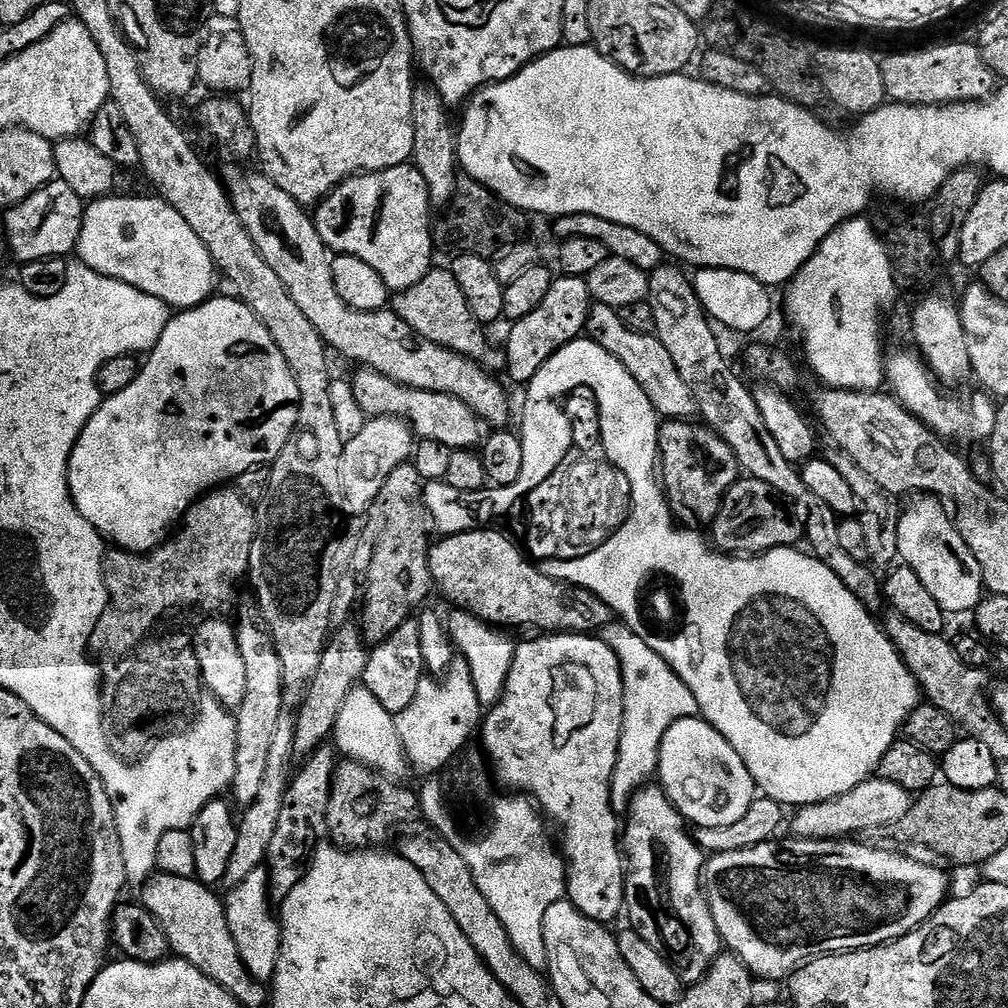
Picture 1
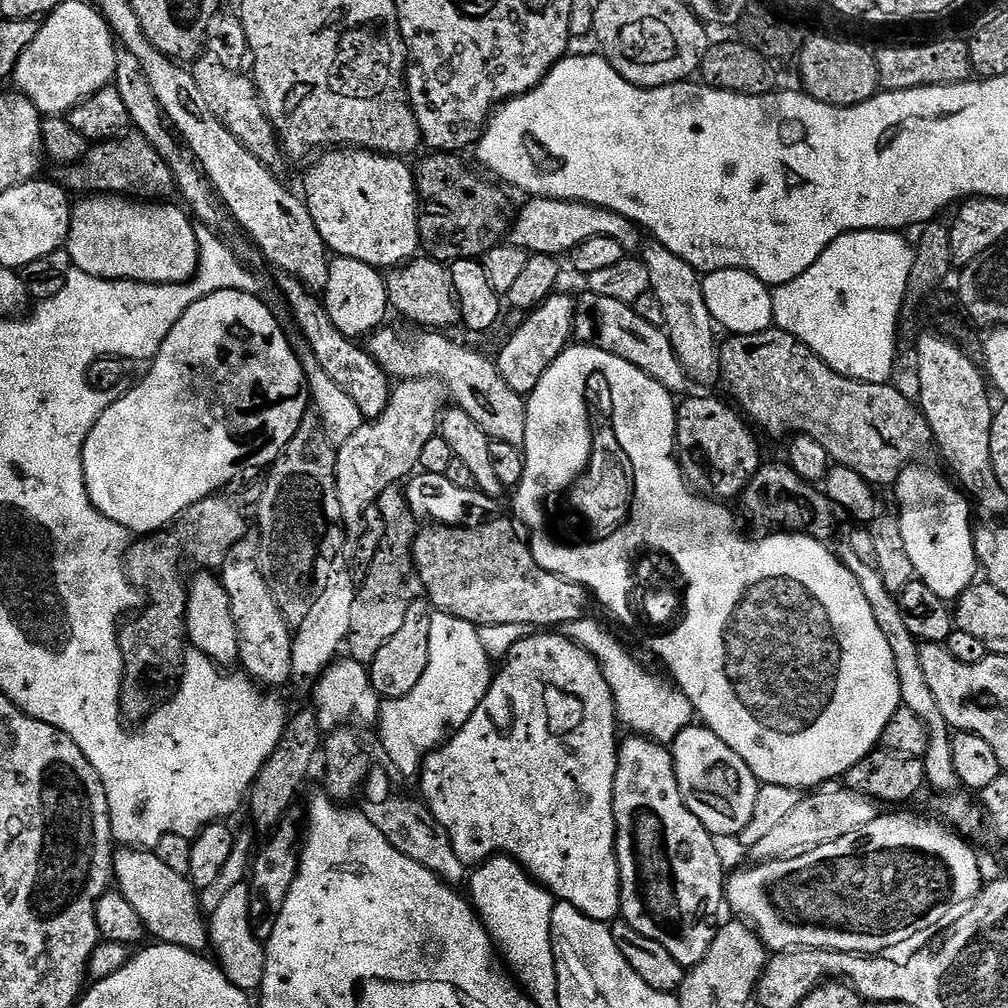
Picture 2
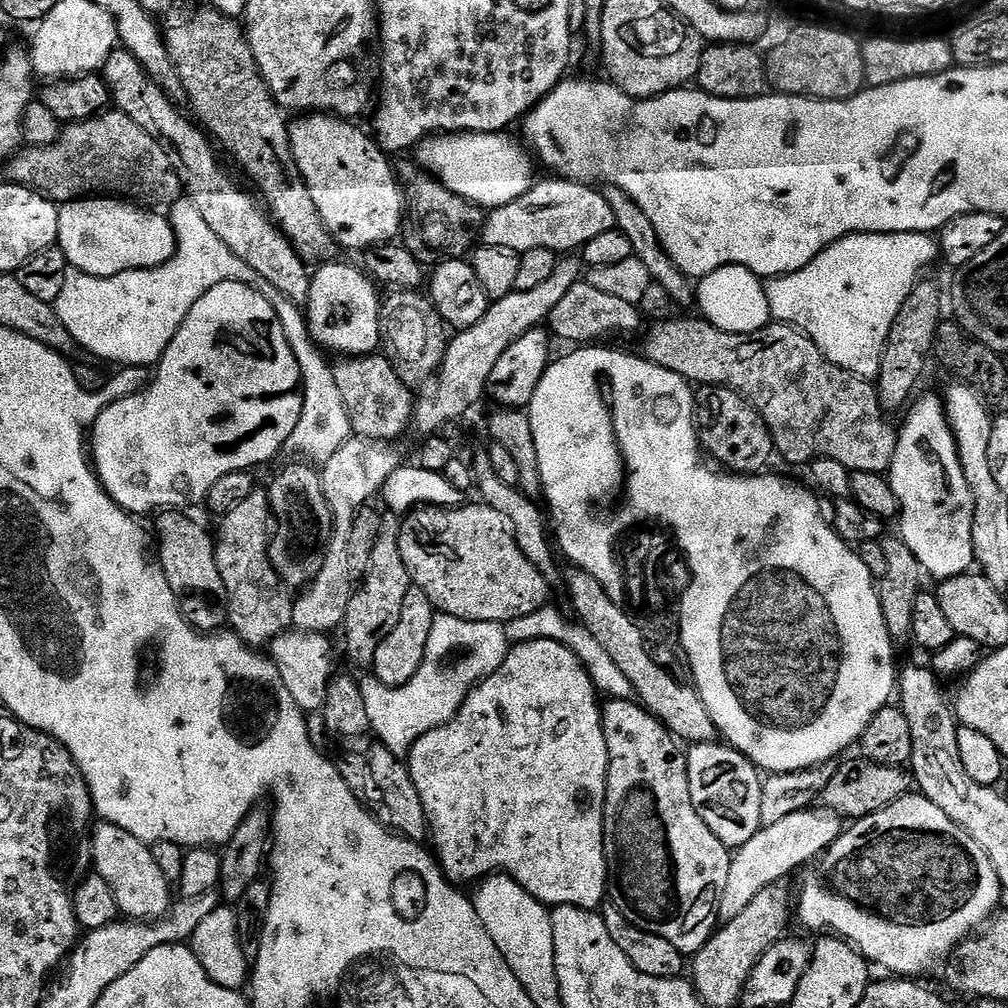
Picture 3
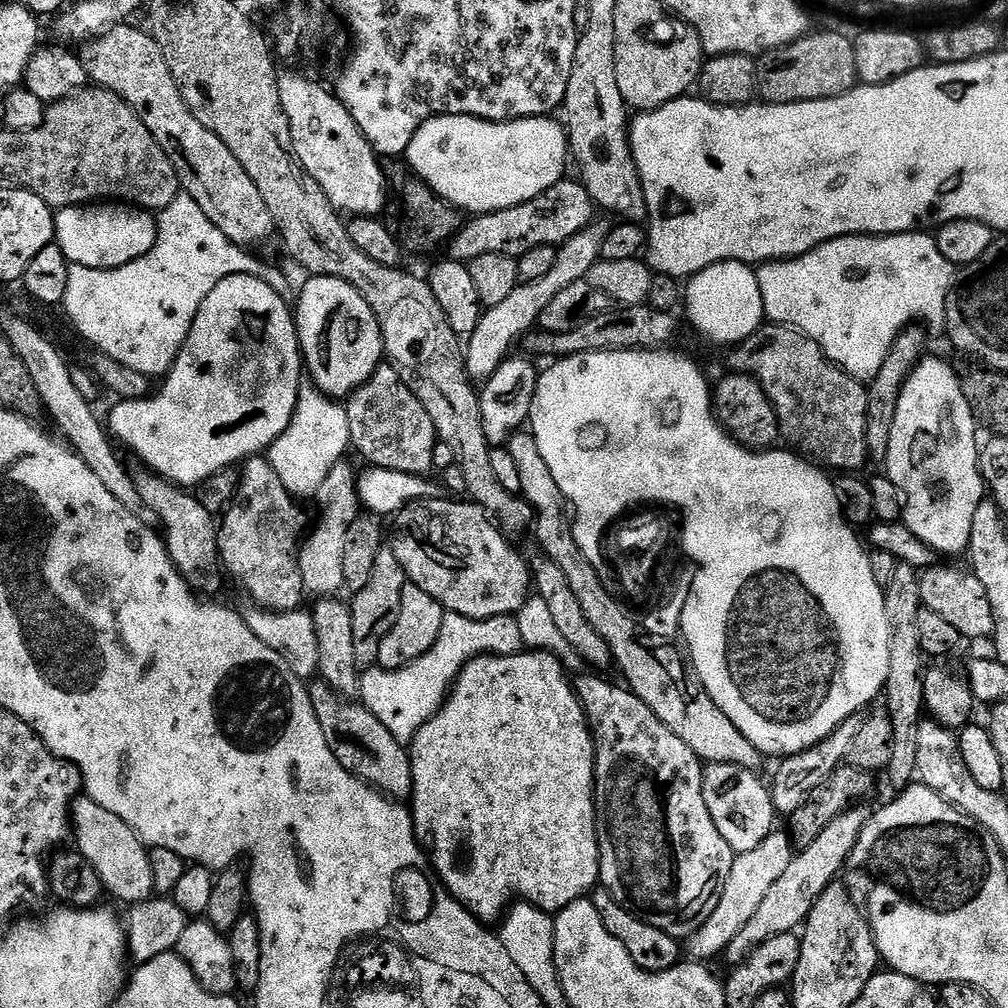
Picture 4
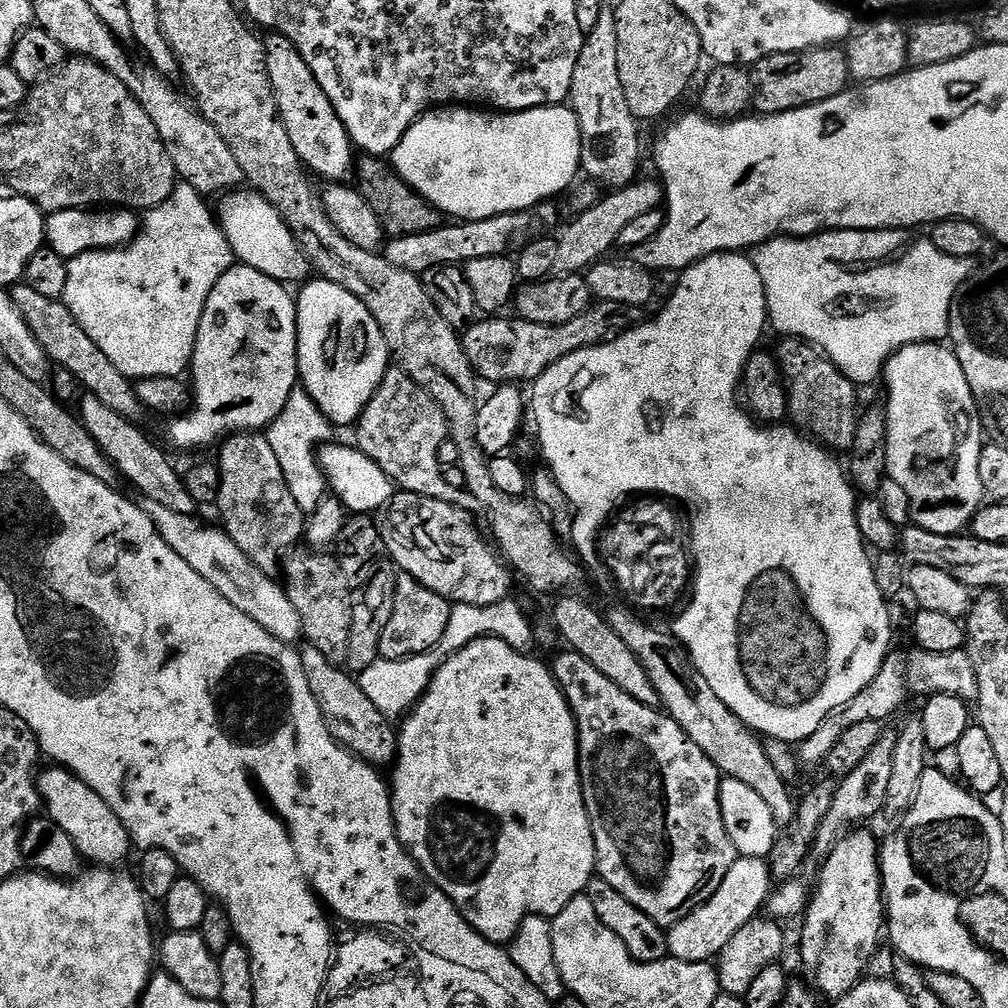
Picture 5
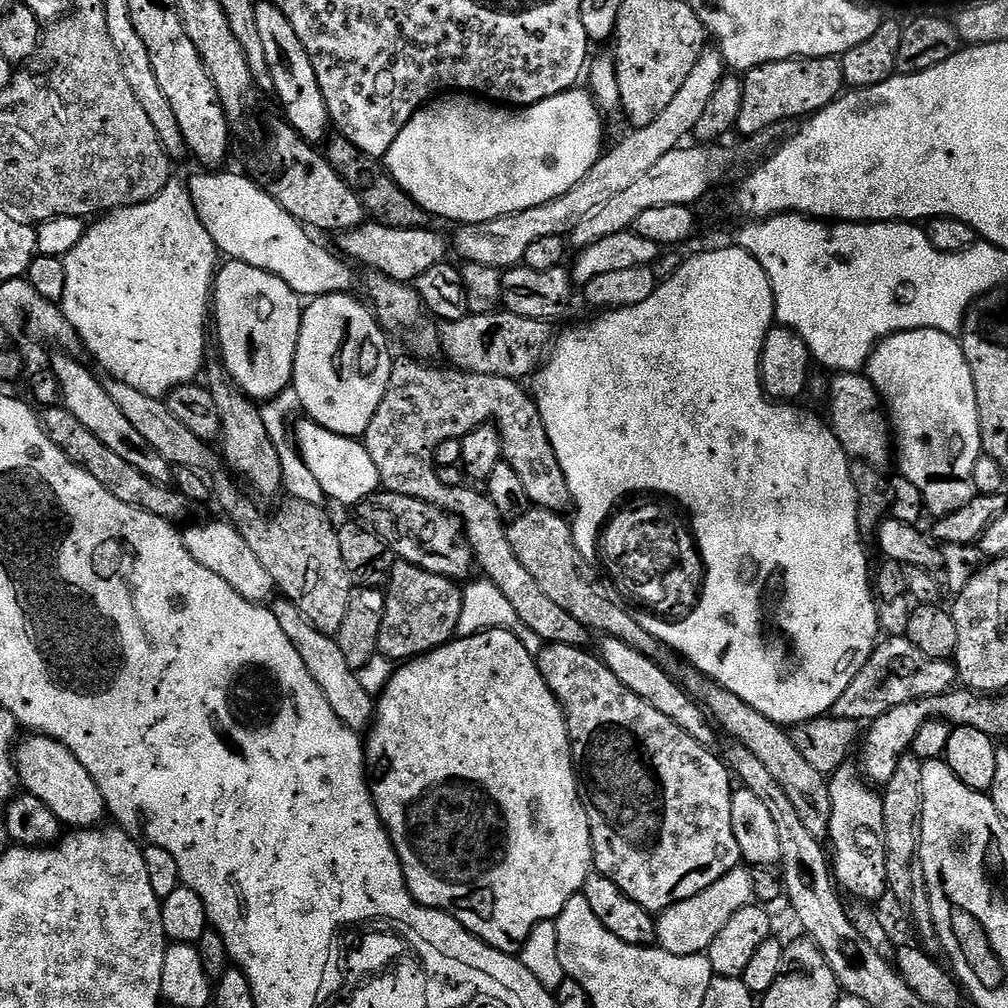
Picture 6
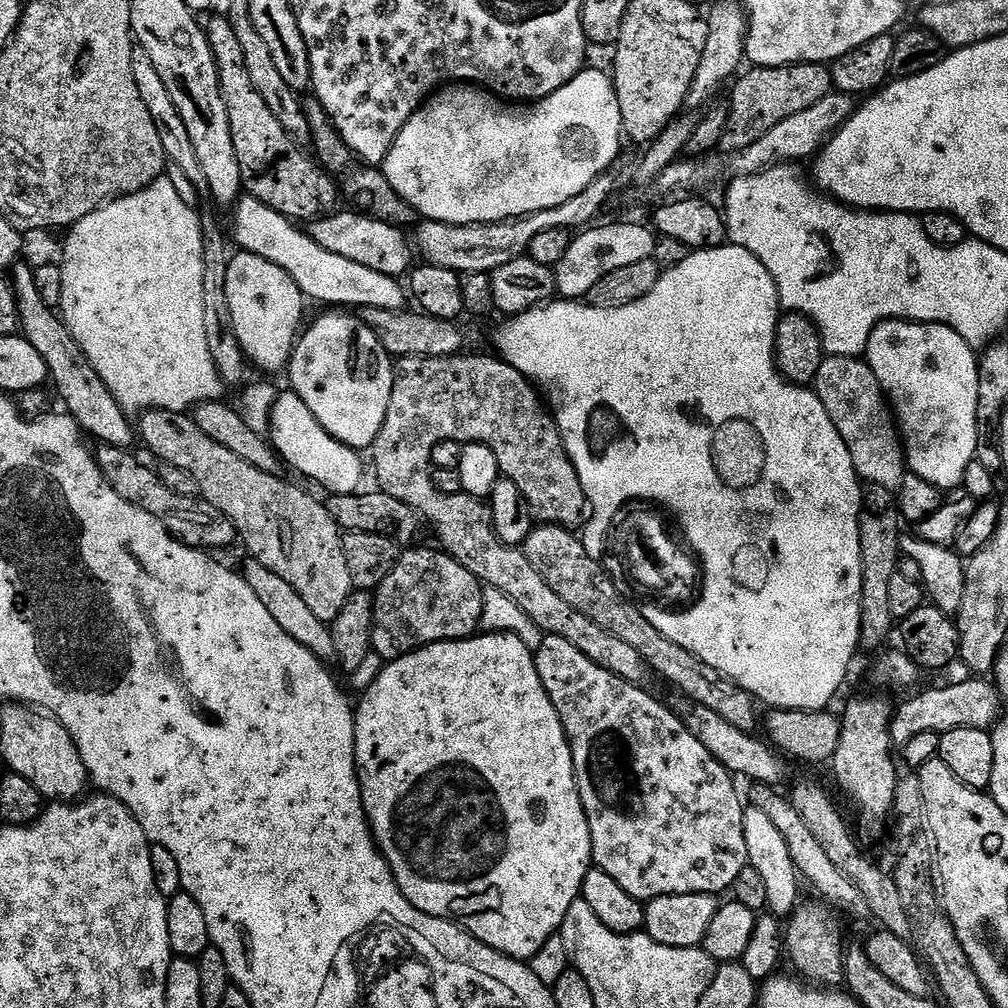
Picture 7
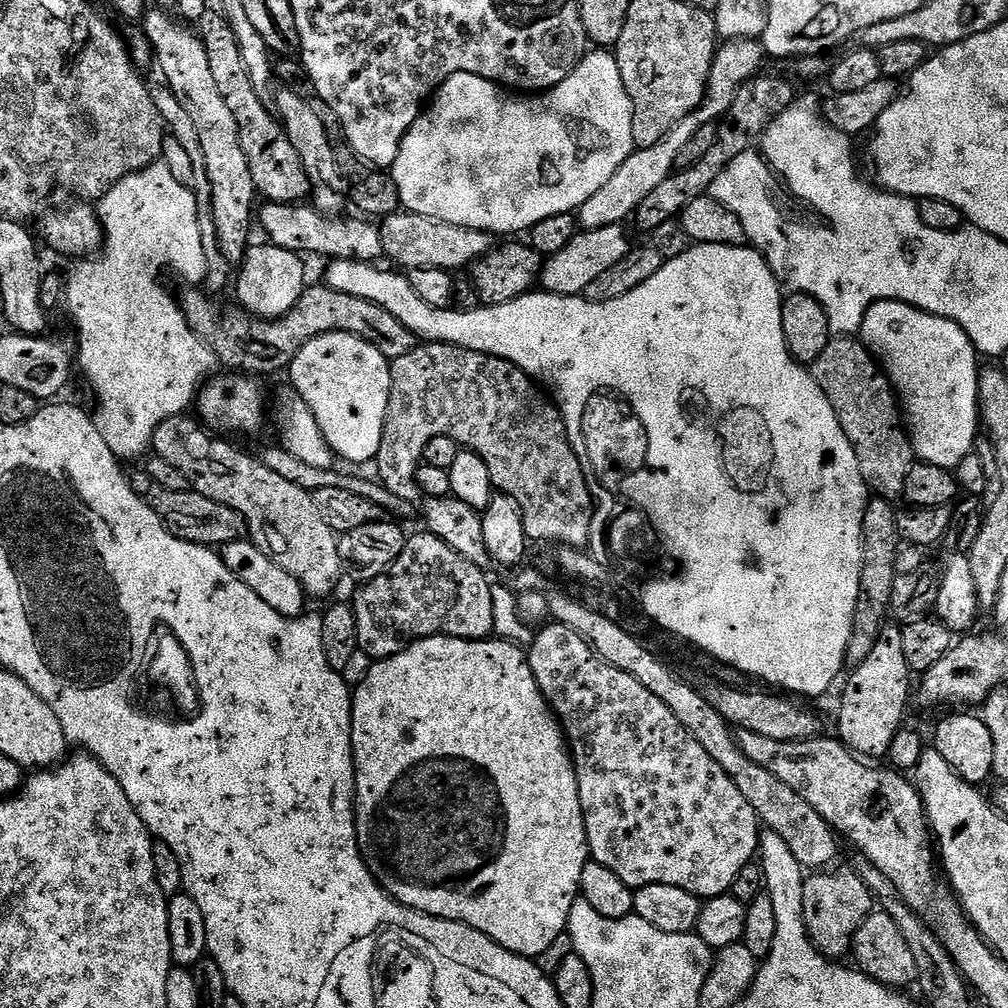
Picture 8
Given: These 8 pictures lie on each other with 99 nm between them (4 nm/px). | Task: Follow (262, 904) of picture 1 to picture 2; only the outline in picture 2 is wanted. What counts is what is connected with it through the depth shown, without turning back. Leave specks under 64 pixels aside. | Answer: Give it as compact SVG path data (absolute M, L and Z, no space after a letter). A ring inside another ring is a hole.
M247 883L235 886L227 892L226 898L219 903L218 910L215 910L207 921L207 926L211 951L216 951L215 963L220 965L220 969L224 971L226 978L230 978L230 982L234 982L234 986L238 986L243 992L255 993L259 989L264 973L265 945L252 929Z

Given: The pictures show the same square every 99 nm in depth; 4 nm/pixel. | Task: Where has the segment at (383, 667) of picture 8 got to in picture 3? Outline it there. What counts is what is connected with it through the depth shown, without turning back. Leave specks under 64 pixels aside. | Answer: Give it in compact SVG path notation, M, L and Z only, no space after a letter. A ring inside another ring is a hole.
M531 640L525 644L515 645L509 651L507 658L502 662L502 666L498 666L498 670L494 674L490 674L481 684L477 684L474 691L472 691L466 698L466 702L462 702L462 706L458 710L458 714L450 721L442 726L438 726L434 730L430 730L430 734L426 734L422 738L418 738L418 742L412 747L411 752L406 757L406 763L414 786L418 790L418 798L422 798L422 806L428 815L428 827L430 829L431 847L434 849L434 855L444 870L444 875L448 877L451 883L457 886L475 885L477 882L484 879L486 876L493 874L507 874L512 879L519 882L527 892L534 898L541 900L543 904L549 906L559 906L561 904L569 904L575 908L586 908L589 910L596 910L605 903L606 893L608 892L608 859L604 853L604 803L606 802L606 774L608 773L608 751L606 750L606 734L602 726L602 704L598 699L596 687L592 685L590 674L582 666L580 659L574 655L572 651L566 646L562 646L558 642L550 642L549 640Z

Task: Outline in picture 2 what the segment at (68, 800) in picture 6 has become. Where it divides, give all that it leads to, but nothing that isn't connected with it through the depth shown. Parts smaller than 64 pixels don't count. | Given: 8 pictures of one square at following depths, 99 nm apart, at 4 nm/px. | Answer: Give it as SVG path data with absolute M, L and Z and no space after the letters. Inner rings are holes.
M121 847L113 855L112 871L115 887L134 906L142 918L144 931L161 944L173 944L203 953L209 947L206 916L200 909L200 898L192 881L182 874L174 874L156 856L155 851L142 848Z

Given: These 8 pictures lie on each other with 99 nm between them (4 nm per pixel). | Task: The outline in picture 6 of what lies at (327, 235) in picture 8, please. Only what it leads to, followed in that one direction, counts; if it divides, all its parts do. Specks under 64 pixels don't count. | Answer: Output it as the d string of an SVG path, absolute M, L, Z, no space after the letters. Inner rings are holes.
M365 222L357 228L351 228L339 233L335 237L335 247L345 257L350 256L360 264L365 264L365 269L386 274L403 284L412 284L430 266L438 266L445 263L446 254L449 255L449 241L443 240L436 232L431 232L431 227L423 228L391 228L375 222Z

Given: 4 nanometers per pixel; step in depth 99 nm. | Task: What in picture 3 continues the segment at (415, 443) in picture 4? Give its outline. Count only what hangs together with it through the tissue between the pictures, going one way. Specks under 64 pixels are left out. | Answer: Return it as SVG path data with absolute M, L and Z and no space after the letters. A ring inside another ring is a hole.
M387 355L349 356L337 361L332 364L334 381L338 384L352 431L357 437L396 442L407 428L413 427L413 389L398 378Z

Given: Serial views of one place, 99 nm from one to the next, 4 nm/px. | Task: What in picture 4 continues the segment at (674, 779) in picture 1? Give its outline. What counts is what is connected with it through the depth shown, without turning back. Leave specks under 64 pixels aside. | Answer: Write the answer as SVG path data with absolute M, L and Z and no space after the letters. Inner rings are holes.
M713 764L704 770L704 797L706 798L706 810L714 818L714 822L720 826L722 838L730 842L733 850L747 850L758 846L761 840L768 837L770 826L778 820L778 813L770 806L770 788L767 783L760 784L760 780L751 768L734 768L727 764Z

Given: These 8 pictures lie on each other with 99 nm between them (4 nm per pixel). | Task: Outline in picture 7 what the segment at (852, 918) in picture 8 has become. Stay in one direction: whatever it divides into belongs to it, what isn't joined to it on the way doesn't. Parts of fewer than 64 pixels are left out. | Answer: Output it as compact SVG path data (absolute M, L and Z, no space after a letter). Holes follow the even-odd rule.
M808 900L805 904L795 905L790 916L792 921L787 921L784 933L786 960L787 963L792 963L793 970L791 971L797 977L813 985L836 990L844 984L844 954L846 951L844 932L840 929L839 918L835 916L837 913L827 903L816 900Z

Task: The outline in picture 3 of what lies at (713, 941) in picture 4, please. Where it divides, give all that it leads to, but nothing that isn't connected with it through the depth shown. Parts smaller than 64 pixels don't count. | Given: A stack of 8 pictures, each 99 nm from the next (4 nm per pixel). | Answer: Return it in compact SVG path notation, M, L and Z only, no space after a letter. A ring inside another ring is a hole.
M823 806L803 808L798 814L790 814L774 822L774 826L760 827L754 838L745 840L741 848L735 849L730 862L730 878L726 878L726 890L720 899L719 919L727 922L738 918L738 914L742 914L742 910L746 910L746 906L750 906L750 902L754 902L760 892L779 885L783 876L796 871L799 873L823 856L845 828L841 816Z

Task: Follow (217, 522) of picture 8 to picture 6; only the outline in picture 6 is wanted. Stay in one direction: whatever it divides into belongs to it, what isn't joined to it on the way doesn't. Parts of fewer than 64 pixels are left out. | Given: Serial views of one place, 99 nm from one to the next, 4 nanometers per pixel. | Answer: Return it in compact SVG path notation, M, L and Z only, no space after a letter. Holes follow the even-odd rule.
M63 406L47 409L43 413L42 423L52 441L78 467L84 468L86 474L90 474L90 478L98 478L98 482L102 482L102 486L110 490L114 498L118 498L118 502L126 502L126 506L141 508L158 518L173 522L181 522L180 520L186 519L194 511L191 500L187 500L181 492L176 491L175 487L154 482L146 478L146 474L134 470L130 462L123 460L119 454L114 454L114 450L110 450L110 446L104 445L100 439L94 438L94 434L90 434L90 430L86 430L86 426L82 426L82 422L78 422L78 418L70 414L70 410L66 410Z

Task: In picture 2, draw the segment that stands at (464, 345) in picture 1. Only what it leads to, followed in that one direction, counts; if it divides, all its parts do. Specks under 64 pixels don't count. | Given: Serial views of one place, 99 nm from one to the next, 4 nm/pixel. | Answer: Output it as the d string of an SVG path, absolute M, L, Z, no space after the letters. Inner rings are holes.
M417 255L406 264L393 268L384 281L388 291L388 303L393 313L413 320L424 330L448 330L458 320L456 296L452 292L451 271L441 261L431 256Z

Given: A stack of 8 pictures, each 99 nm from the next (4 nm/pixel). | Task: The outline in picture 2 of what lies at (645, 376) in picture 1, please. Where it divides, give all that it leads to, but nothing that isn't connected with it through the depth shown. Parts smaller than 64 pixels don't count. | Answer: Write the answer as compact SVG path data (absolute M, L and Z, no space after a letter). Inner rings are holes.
M581 291L581 296L575 297L576 309L572 334L575 343L589 348L601 348L603 352L614 354L642 370L654 382L658 382L668 392L679 394L690 384L674 346L667 332L658 326L650 326L635 310L633 305L617 302L614 298L605 298L603 294Z

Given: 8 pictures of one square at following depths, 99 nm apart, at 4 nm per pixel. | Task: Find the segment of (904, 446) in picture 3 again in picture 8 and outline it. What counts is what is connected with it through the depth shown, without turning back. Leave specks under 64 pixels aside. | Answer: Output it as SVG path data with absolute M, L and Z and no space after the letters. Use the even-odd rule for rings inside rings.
M879 300L866 312L858 339L867 346L877 364L888 375L906 421L906 431L908 439L912 441L915 459L930 466L954 470L964 459L973 455L978 440L976 424L978 428L981 369L976 368L978 353L968 335L954 322L924 312L912 304L901 300Z

